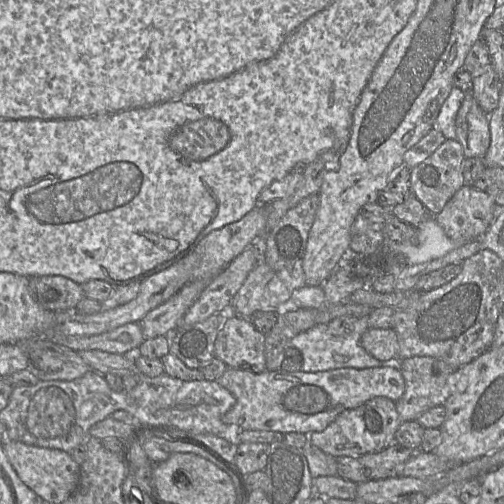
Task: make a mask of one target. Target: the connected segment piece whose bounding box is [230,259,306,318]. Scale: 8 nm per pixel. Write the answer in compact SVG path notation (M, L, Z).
M302 259L281 271L274 271L266 263L260 262L234 296L230 312L248 318L258 311L276 311L280 304L290 299L295 289L305 285Z

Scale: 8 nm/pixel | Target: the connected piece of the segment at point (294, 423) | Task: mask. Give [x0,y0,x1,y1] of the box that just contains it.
[217,363,405,437]

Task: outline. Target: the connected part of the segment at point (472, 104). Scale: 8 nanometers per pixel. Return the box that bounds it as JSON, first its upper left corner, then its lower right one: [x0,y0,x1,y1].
[456,93,490,158]

